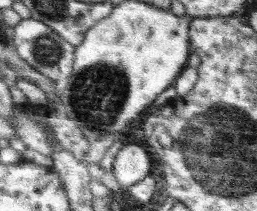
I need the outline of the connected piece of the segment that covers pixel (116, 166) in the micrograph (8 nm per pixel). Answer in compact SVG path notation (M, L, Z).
M130 140L115 155L112 164L115 180L124 188L147 178L149 170L152 170L149 154L145 152L143 146Z

